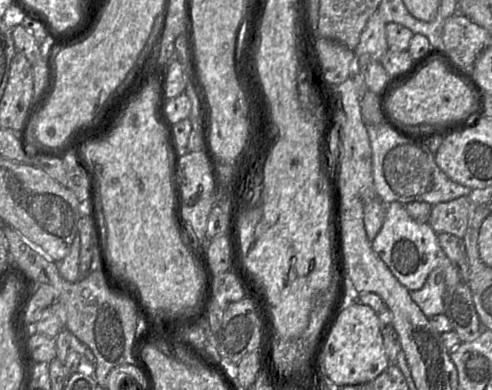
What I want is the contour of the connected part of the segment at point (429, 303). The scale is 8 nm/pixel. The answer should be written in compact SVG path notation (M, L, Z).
M438 266L428 275L419 290L410 291L410 297L427 318L444 313L444 293L446 290L444 266Z

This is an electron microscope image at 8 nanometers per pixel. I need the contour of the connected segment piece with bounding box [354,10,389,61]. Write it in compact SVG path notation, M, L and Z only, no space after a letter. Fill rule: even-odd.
M376 10L369 17L361 33L360 41L354 50L355 55L357 57L371 56L380 61L389 49L385 28L386 23Z

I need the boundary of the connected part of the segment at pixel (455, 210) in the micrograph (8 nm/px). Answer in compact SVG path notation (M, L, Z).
M467 196L432 205L429 225L436 233L464 237L468 226L469 200Z

